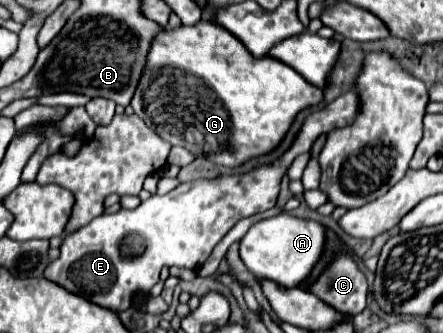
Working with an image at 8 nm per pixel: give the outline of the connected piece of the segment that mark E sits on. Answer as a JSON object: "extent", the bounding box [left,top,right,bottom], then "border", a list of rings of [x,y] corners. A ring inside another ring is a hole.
{"extent":[44,90,358,312],"border":[[[350,90],[330,102],[324,110],[308,116],[294,144],[276,164],[258,168],[256,172],[244,176],[220,176],[214,180],[186,182],[164,196],[150,196],[134,210],[120,208],[116,214],[104,214],[92,220],[88,226],[64,236],[60,256],[46,266],[44,278],[102,308],[110,308],[114,312],[128,310],[136,292],[150,292],[160,280],[162,266],[200,268],[212,248],[238,220],[274,208],[280,178],[292,160],[298,154],[308,152],[320,134],[352,124],[358,112],[358,92]]]}

